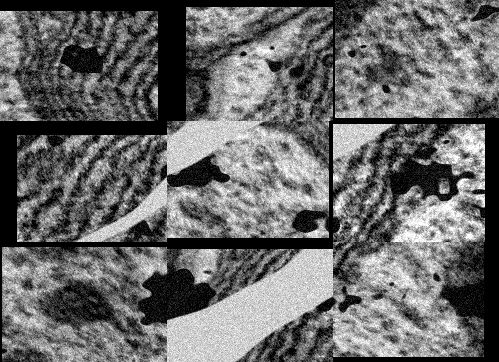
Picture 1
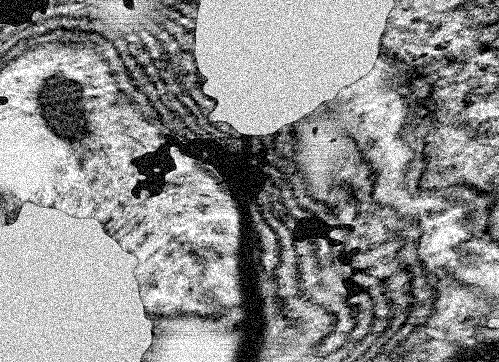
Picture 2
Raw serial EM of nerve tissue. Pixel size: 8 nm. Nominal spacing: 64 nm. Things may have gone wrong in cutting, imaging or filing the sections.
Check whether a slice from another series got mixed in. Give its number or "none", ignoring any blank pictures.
none

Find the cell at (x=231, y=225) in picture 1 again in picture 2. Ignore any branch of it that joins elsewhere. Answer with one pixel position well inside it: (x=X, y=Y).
(x=128, y=204)

